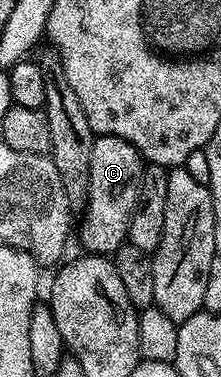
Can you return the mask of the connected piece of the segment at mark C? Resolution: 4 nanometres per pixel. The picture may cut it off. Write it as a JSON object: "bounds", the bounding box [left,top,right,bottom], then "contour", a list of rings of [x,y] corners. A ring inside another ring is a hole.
{"bounds":[81,136,143,256],"contour":[[[97,136],[91,146],[91,166],[89,167],[89,194],[84,201],[85,217],[81,220],[81,244],[86,253],[109,256],[116,253],[129,238],[129,223],[139,207],[141,199],[141,181],[143,179],[143,161],[141,155],[123,138]]]}

